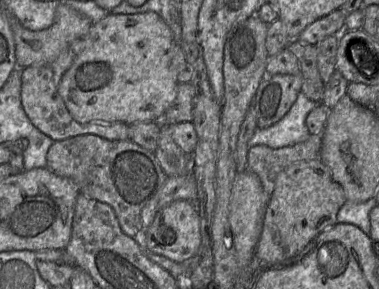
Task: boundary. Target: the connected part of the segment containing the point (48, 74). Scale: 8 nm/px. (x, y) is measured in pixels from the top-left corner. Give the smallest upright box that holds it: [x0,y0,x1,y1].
[21,38,129,141]

